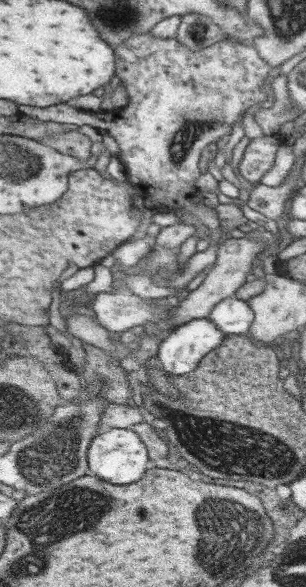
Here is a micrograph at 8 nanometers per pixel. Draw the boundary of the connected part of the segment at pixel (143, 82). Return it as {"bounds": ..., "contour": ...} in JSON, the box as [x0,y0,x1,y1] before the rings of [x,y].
{"bounds":[81,29,274,240],"contour":[[[153,29],[149,33],[144,35],[134,35],[133,41],[129,41],[129,45],[125,45],[125,53],[121,53],[121,77],[125,79],[125,89],[129,95],[129,102],[127,105],[120,109],[112,109],[111,111],[83,111],[81,118],[81,125],[92,125],[101,132],[107,133],[107,135],[113,137],[119,145],[120,151],[118,152],[119,158],[123,161],[125,167],[125,176],[127,180],[135,187],[138,188],[137,194],[141,197],[149,197],[157,202],[159,211],[173,211],[180,215],[180,220],[177,223],[186,223],[187,225],[194,225],[196,227],[196,235],[201,238],[210,240],[213,236],[212,229],[209,229],[207,225],[203,224],[203,221],[199,221],[193,214],[193,210],[203,205],[203,192],[199,191],[195,187],[195,183],[199,177],[201,177],[201,169],[199,169],[199,157],[203,153],[203,149],[209,145],[209,143],[215,143],[219,141],[223,135],[231,135],[234,131],[235,125],[241,123],[243,114],[249,109],[249,107],[259,107],[269,105],[273,100],[274,94],[267,96],[263,92],[263,86],[267,84],[267,79],[271,75],[271,65],[268,61],[265,61],[260,56],[258,49],[251,43],[237,42],[231,38],[226,38],[223,41],[214,43],[213,45],[195,51],[191,49],[187,44],[179,42],[177,37],[163,38],[158,33],[154,32]]]}

